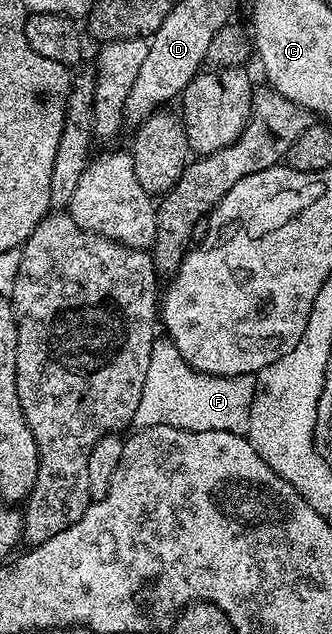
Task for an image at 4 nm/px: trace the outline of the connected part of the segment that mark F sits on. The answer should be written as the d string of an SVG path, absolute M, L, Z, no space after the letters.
M158 338L150 350L150 366L146 369L146 386L138 401L135 423L140 428L174 426L191 432L222 430L239 436L248 435L250 406L256 393L256 376L217 376L198 372L182 358L172 340Z

